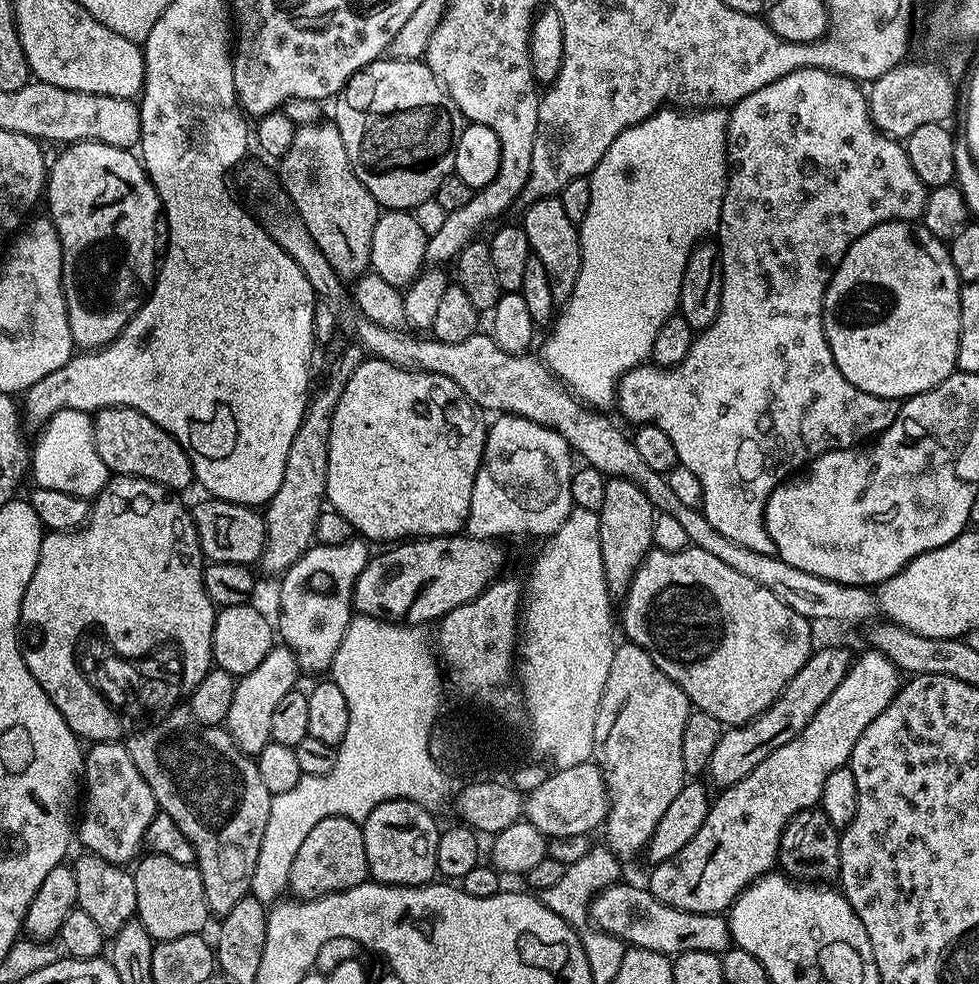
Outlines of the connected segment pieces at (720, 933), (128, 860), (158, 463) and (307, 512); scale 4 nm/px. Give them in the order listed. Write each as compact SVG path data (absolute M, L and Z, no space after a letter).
M617 882L592 899L592 922L604 932L617 936L625 945L660 952L675 958L681 952L702 950L723 954L732 944L727 915L718 912L683 912L663 904L647 887Z
M96 742L89 748L92 749L87 749L82 773L79 843L80 840L84 843L84 852L106 858L106 862L121 866L131 865L141 855L144 835L157 814L156 799L146 778L138 774L138 766L134 766L123 743Z
M102 408L95 413L94 442L102 462L106 462L109 473L118 476L137 476L158 482L169 490L193 487L192 463L183 446L162 431L146 414L137 408Z
M349 343L349 352L340 356L332 364L324 385L315 389L308 410L304 414L304 427L294 434L294 442L290 446L290 454L286 458L286 470L282 474L282 486L268 501L263 509L266 526L266 542L262 565L268 572L283 574L288 571L308 548L312 547L316 535L316 519L319 518L326 504L326 474L328 473L328 443L330 434L327 427L332 423L334 410L338 406L338 398L342 398L342 390L346 390L346 382L350 382L350 374L358 370L358 366L366 358L366 353L359 344Z

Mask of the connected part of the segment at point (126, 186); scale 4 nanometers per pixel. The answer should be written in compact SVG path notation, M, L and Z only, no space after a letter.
M80 140L67 145L61 152L64 153L53 164L51 161L46 172L46 212L62 242L62 290L72 343L80 350L95 350L120 335L145 299L154 268L148 265L144 255L156 248L156 219L161 219L162 205L135 151Z

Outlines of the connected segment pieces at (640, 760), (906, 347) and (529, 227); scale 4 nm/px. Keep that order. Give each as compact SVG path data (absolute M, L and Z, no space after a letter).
M617 643L614 662L610 662L610 674L606 678L606 690L602 690L598 714L594 718L592 751L592 760L608 787L608 817L602 825L603 843L617 858L636 856L639 852L641 855L647 849L654 826L658 826L662 814L666 814L670 802L674 802L678 790L682 790L686 783L682 766L682 730L686 728L689 711L688 695L654 666L654 658L650 658L642 646Z
M887 220L862 234L846 250L824 295L824 333L842 378L878 398L905 401L957 371L960 337L960 276L945 241L934 238L923 223Z
M559 195L533 200L527 207L522 227L532 247L532 254L542 262L543 269L546 270L550 293L553 294L554 300L566 302L574 294L574 286L578 282L578 274L582 266L579 227L574 222L570 222L570 218L566 218L566 210Z

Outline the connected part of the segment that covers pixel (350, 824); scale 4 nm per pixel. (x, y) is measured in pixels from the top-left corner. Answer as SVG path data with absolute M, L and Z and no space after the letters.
M341 816L322 818L298 846L294 866L290 866L288 892L295 899L313 900L331 892L341 892L365 883L369 879L366 862L366 842L363 827L357 821Z

